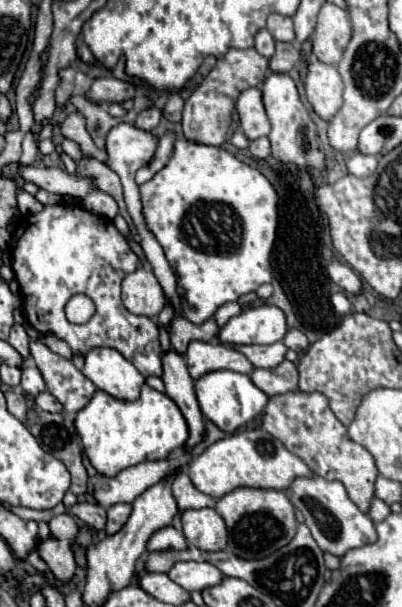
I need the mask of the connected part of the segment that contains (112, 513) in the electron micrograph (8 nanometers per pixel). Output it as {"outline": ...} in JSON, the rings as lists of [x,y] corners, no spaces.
{"outline":[[[117,503],[113,507],[107,509],[107,533],[117,533],[125,521],[129,519],[131,515],[131,505],[129,503]]]}

